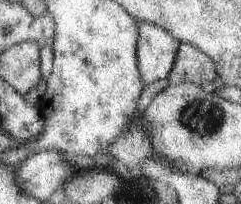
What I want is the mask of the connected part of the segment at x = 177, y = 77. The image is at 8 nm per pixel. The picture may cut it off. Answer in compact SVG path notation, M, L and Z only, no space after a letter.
M188 44L178 48L172 72L168 74L169 84L191 83L201 87L210 87L218 77L213 61L199 49Z

